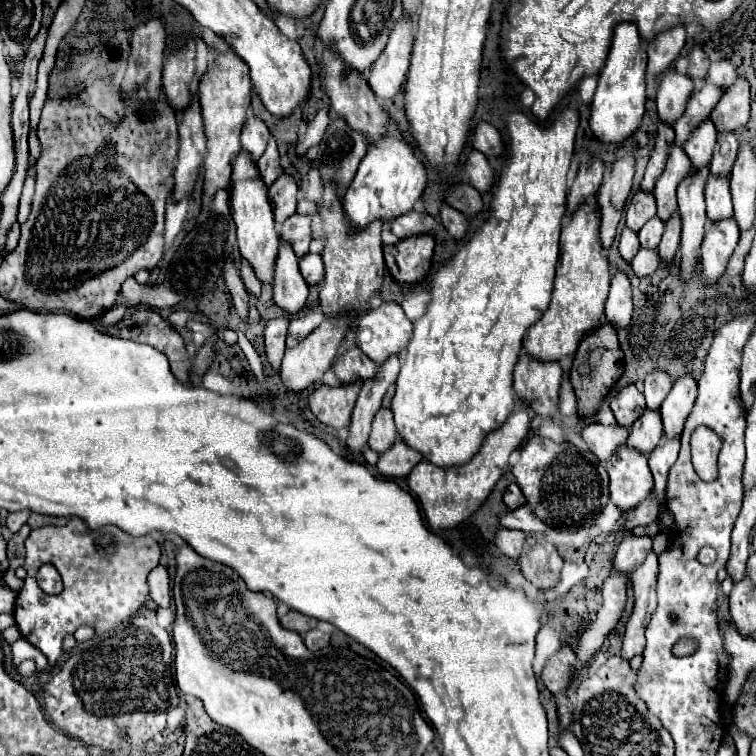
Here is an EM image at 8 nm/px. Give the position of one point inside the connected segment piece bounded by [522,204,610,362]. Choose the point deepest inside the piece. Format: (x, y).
(582, 280)

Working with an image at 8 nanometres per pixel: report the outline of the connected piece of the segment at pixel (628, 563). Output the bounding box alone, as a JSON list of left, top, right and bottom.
[614,532,652,576]

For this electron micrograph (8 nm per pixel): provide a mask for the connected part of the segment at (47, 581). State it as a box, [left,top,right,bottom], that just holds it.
[38,564,62,594]

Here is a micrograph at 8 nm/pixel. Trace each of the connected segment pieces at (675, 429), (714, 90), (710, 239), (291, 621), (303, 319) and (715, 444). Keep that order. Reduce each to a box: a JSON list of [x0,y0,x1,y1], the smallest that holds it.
[[660,374,696,438],[674,84,722,146],[702,218,738,286],[280,610,318,636],[286,310,326,348],[691,426,722,482]]

